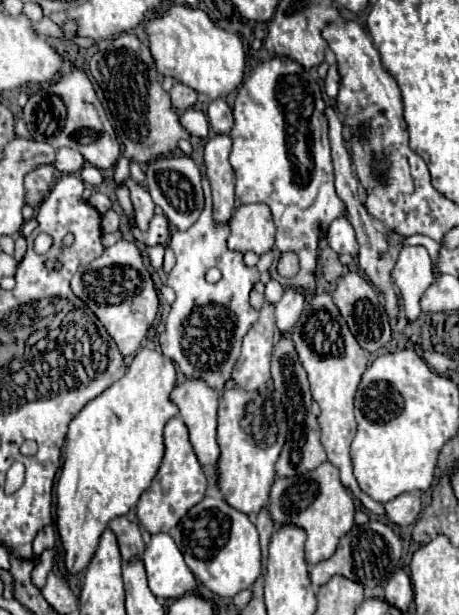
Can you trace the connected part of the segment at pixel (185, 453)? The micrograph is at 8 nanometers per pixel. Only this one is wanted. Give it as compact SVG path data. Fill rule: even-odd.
M172 417L166 423L164 445L166 445L166 453L164 453L164 459L158 467L158 473L154 475L152 485L142 493L142 497L136 505L136 515L138 515L140 525L152 535L154 533L168 533L186 515L186 511L190 507L194 507L196 503L200 503L204 499L206 489L208 489L206 475L194 455L194 449L188 439L188 429L182 423L182 419Z

